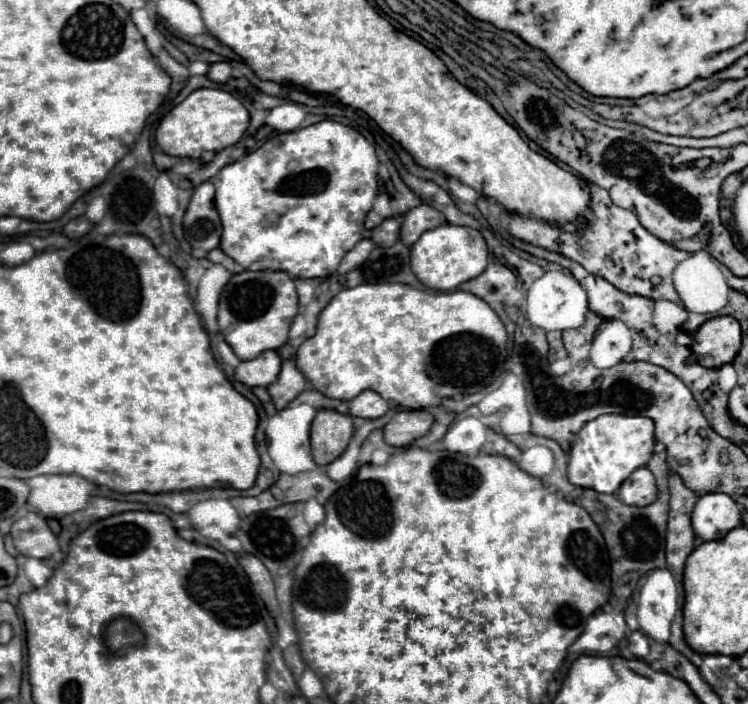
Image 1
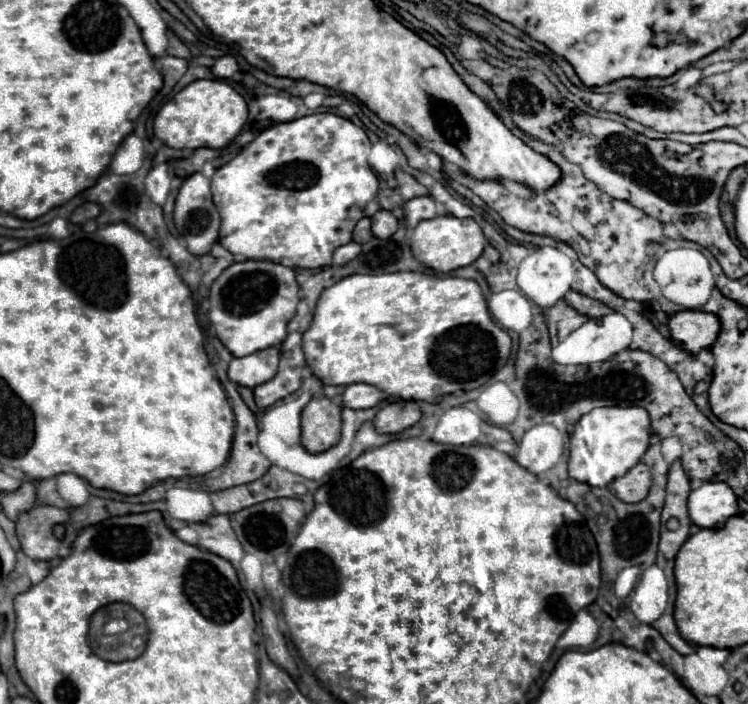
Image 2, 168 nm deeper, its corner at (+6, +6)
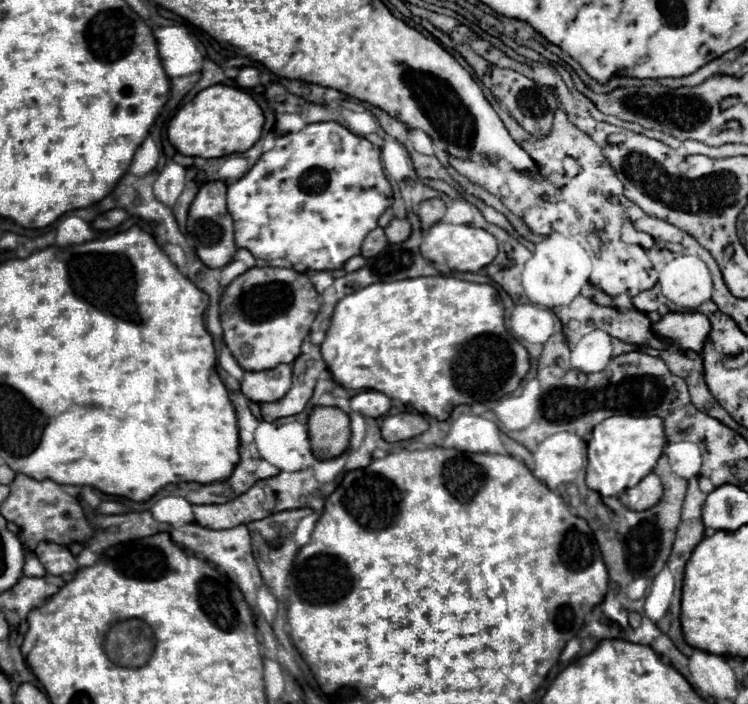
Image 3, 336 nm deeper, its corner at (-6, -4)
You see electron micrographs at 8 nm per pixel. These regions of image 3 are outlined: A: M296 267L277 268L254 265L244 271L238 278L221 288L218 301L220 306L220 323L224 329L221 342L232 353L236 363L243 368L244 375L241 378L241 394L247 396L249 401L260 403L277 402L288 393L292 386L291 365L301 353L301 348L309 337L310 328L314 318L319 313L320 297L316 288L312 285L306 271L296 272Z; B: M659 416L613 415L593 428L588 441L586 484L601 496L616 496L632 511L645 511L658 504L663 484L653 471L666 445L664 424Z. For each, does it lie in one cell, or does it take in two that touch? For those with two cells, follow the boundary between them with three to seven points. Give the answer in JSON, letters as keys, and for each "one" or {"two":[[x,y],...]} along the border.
{"A":{"two":[[290,365],[288,363],[279,363],[274,367],[260,371],[245,371]]},"B":{"two":[[653,471],[650,471],[632,487],[623,490],[617,497]]}}

